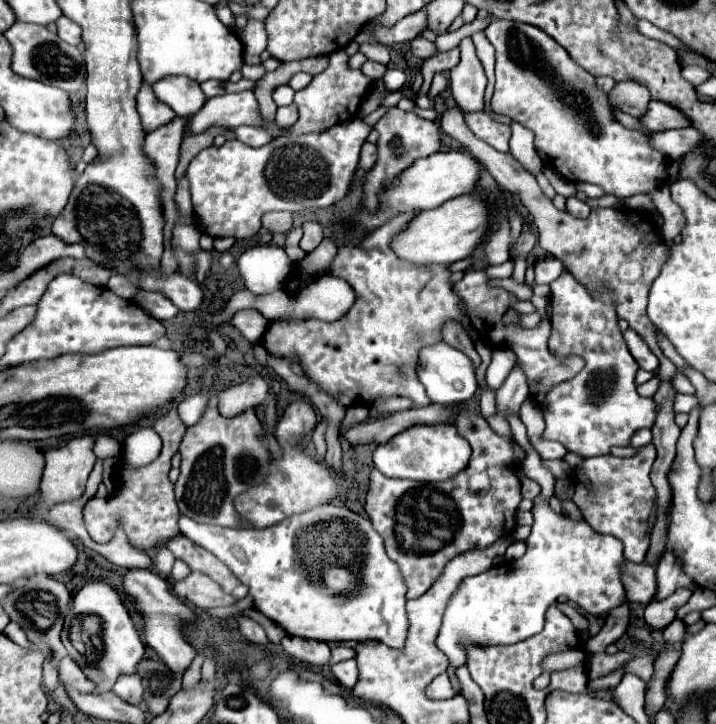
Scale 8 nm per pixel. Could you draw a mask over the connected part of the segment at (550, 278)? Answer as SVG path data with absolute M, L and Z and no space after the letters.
M548 258L548 260L538 262L534 266L534 272L536 272L534 284L550 284L550 282L554 282L564 272L564 266L556 258Z

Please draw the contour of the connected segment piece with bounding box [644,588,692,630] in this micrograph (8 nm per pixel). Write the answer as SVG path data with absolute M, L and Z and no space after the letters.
M678 588L674 594L670 594L668 598L662 600L654 600L646 606L644 610L644 620L650 628L662 630L664 626L668 626L674 618L680 606L684 606L692 596L690 588Z

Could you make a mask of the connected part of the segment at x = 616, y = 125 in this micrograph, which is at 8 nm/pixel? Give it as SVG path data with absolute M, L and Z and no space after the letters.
M492 20L484 30L490 44L496 48L496 88L492 110L510 116L514 122L534 132L534 144L548 156L552 166L570 182L590 182L602 186L608 194L628 198L658 188L668 180L668 160L650 146L650 138L638 130L622 126L608 102L608 94L596 86L596 78L578 66L570 54L546 32L522 22Z

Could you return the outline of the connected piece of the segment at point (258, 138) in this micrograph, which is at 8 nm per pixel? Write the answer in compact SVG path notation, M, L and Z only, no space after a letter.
M240 126L234 130L236 140L248 144L248 146L264 146L268 144L272 138L266 132L258 132L256 128L248 128L248 126Z

